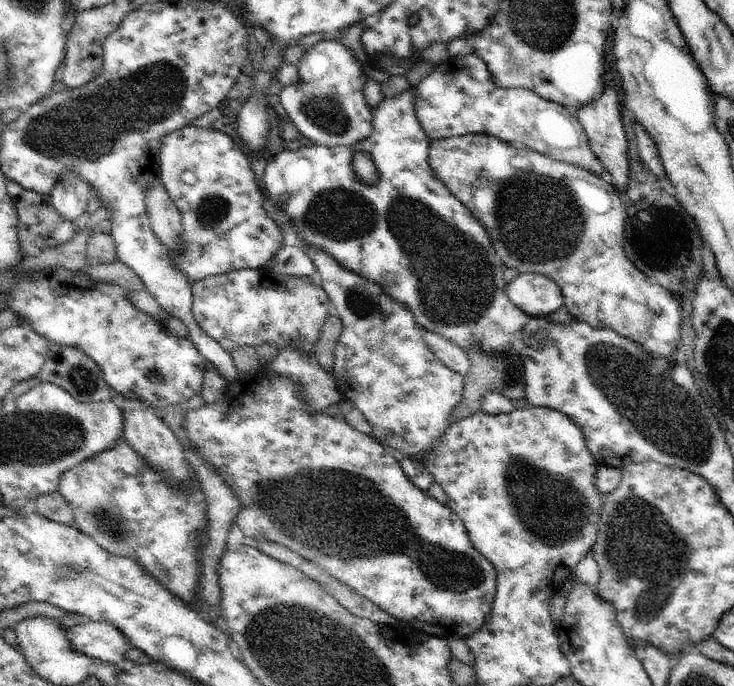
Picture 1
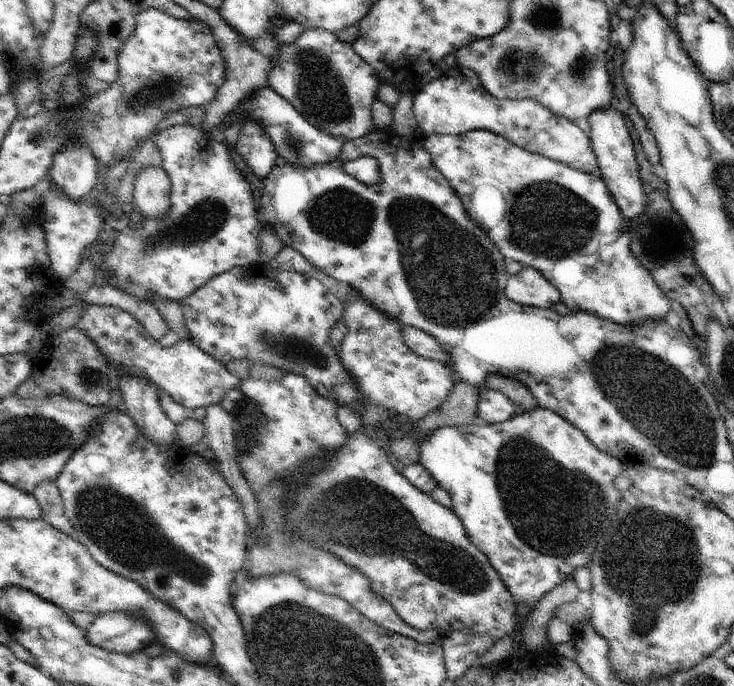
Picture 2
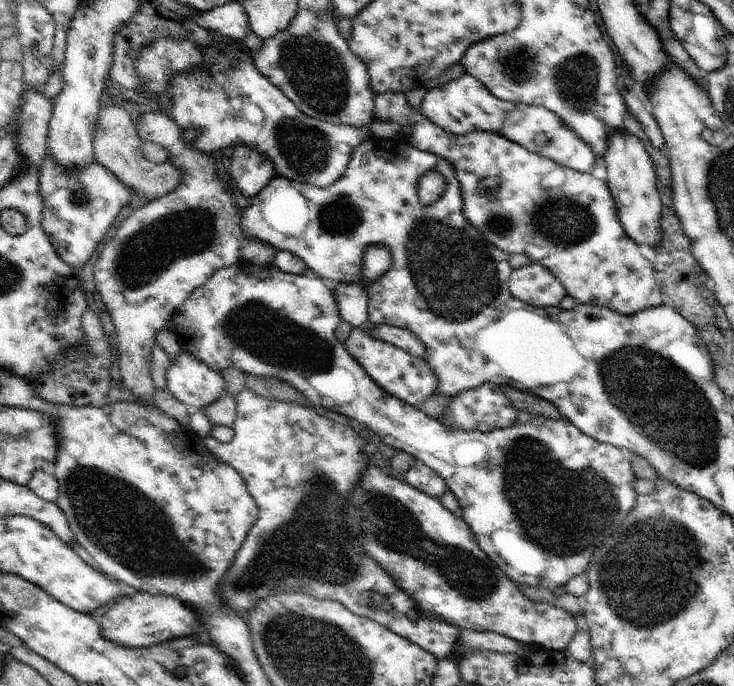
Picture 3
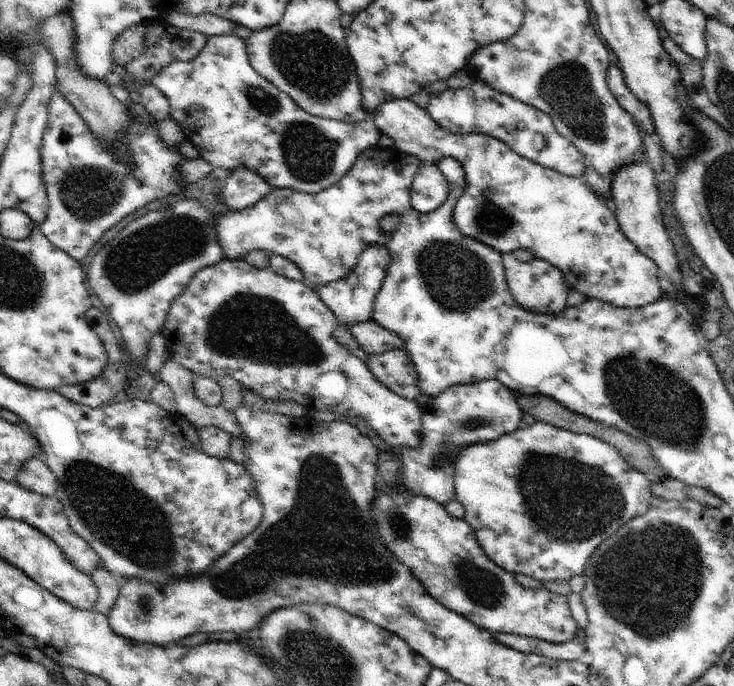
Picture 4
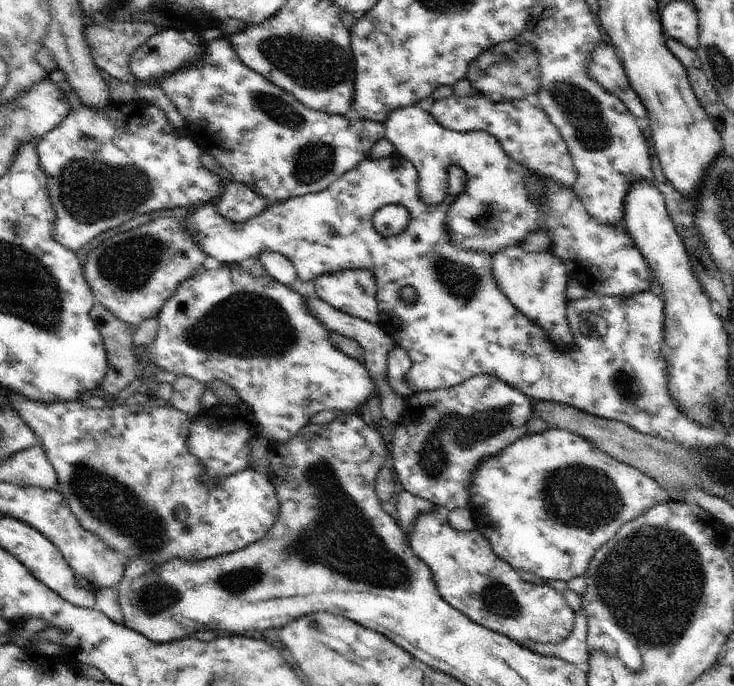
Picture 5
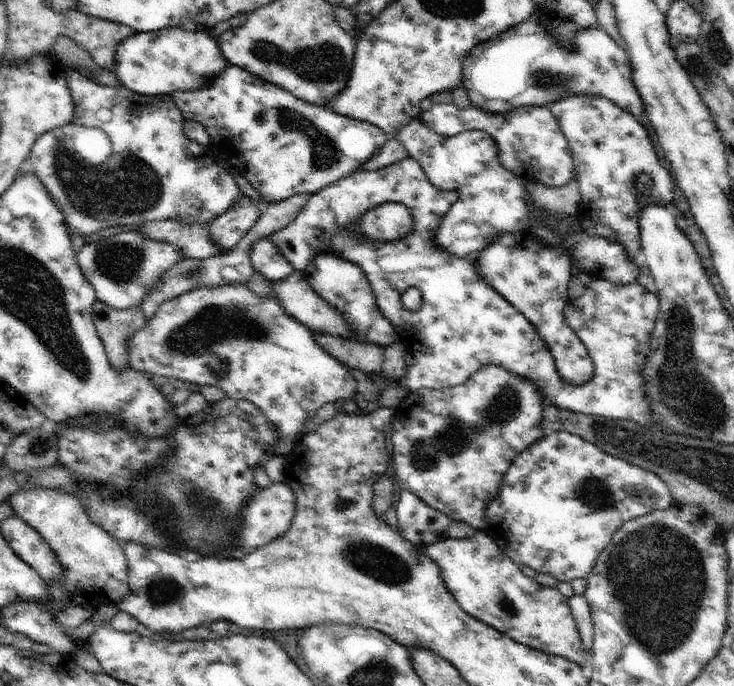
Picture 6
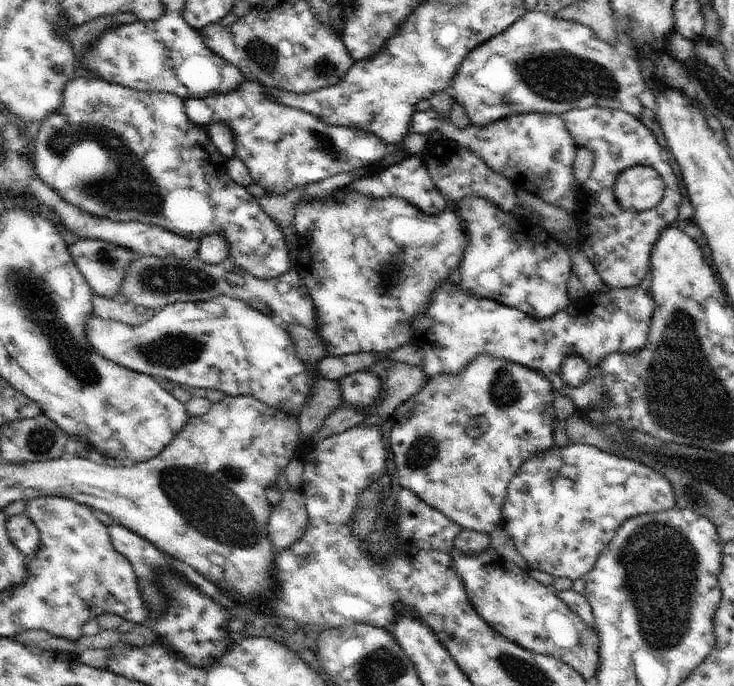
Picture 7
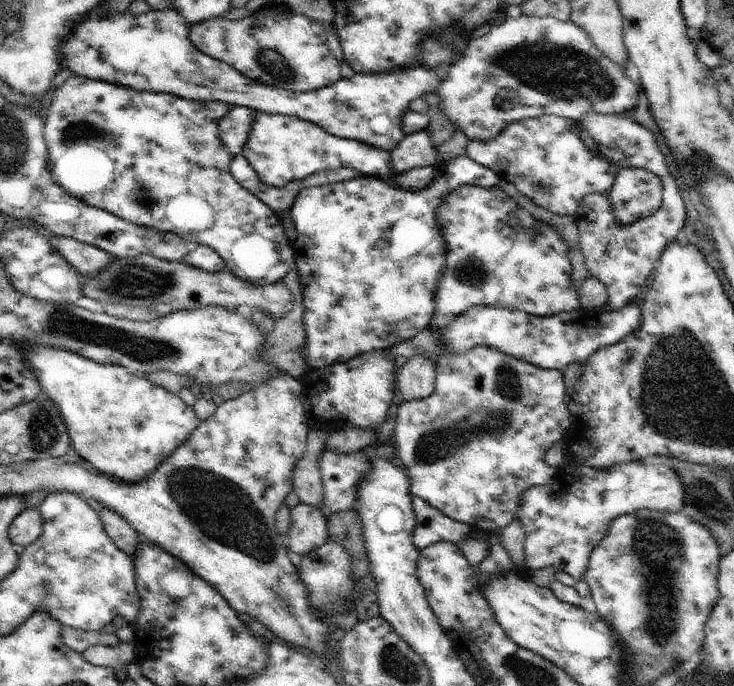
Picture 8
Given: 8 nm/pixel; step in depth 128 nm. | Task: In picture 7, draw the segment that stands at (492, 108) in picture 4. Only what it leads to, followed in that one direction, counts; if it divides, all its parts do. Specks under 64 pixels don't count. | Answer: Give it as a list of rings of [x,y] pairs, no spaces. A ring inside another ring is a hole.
[[[435,110],[416,111],[410,120],[410,133],[439,135],[456,141],[462,148],[480,156],[494,172],[512,180],[517,189],[523,189],[542,198],[546,204],[562,207],[568,214],[575,212],[575,204],[581,185],[575,178],[574,161],[577,157],[575,140],[570,136],[564,118],[558,113],[517,114],[484,126],[468,125],[458,130],[450,119],[442,120]]]

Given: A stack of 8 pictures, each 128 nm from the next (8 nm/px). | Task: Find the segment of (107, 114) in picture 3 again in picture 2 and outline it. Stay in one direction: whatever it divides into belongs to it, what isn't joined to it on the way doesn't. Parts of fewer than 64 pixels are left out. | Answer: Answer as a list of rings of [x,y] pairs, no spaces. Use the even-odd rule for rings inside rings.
[[[148,166],[136,173],[133,204],[148,218],[164,216],[171,206],[171,180],[164,168]]]

